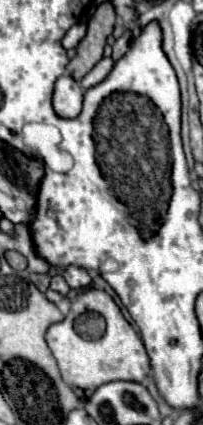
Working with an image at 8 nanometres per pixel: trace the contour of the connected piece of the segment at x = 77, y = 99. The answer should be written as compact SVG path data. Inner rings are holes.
M65 72L57 82L55 82L55 92L53 92L53 108L61 118L75 118L81 112L81 102L83 102L83 88L79 82L73 80L69 72Z

